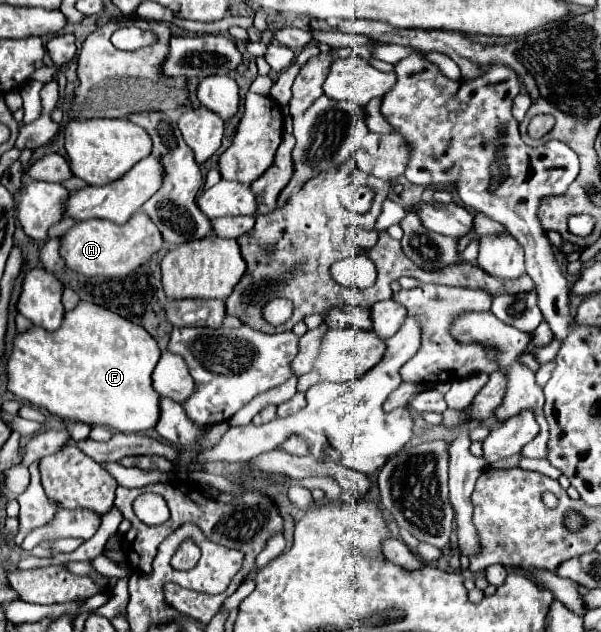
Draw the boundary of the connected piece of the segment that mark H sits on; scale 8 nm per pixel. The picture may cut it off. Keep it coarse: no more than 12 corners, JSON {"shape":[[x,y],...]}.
{"shape":[[145,212],[83,220],[63,234],[67,268],[123,278],[163,248]]}

